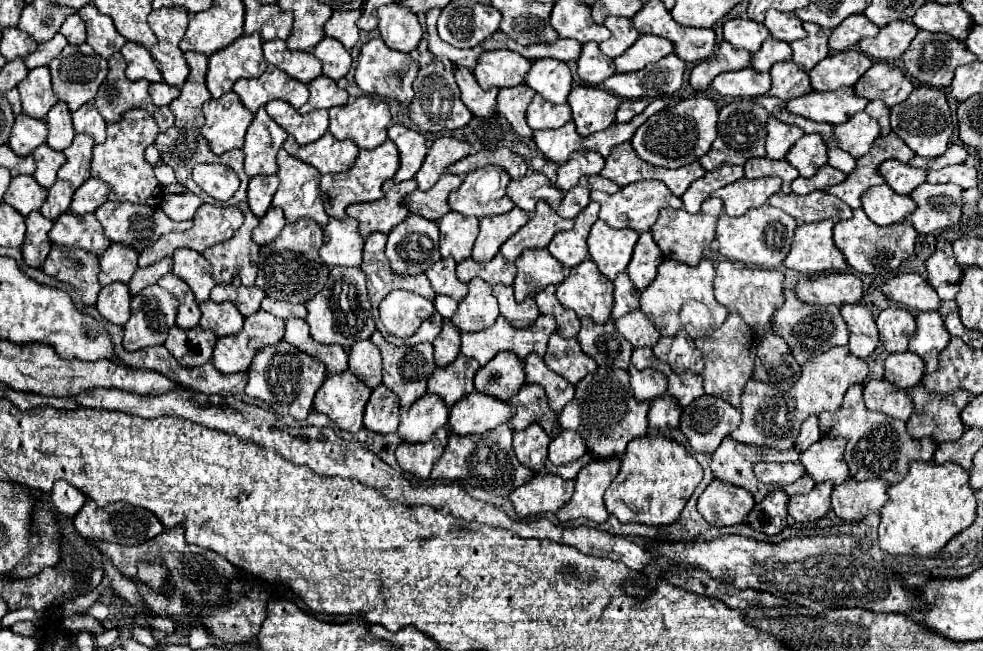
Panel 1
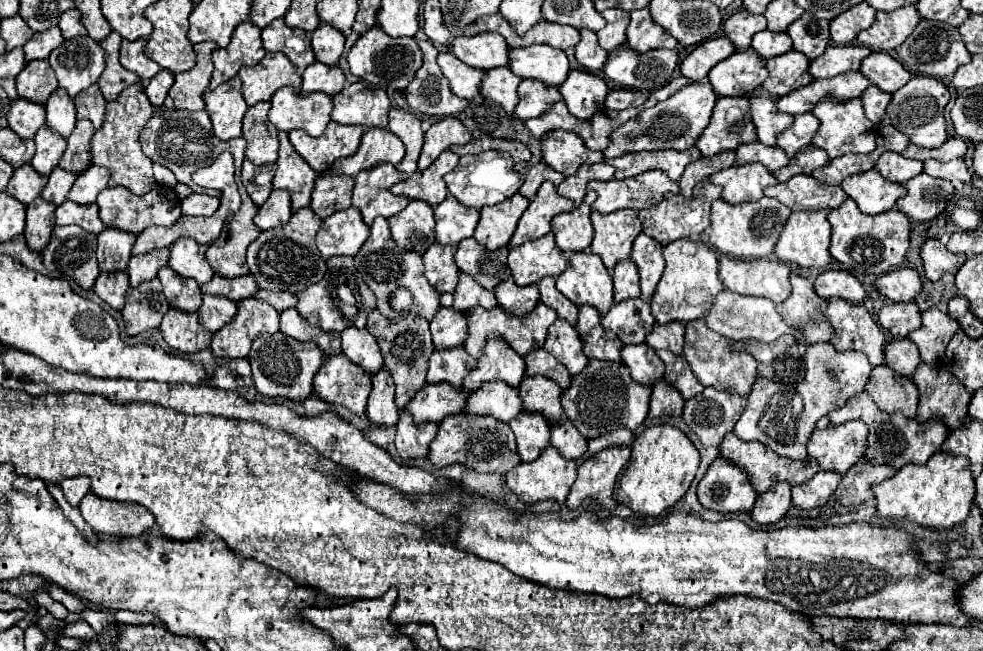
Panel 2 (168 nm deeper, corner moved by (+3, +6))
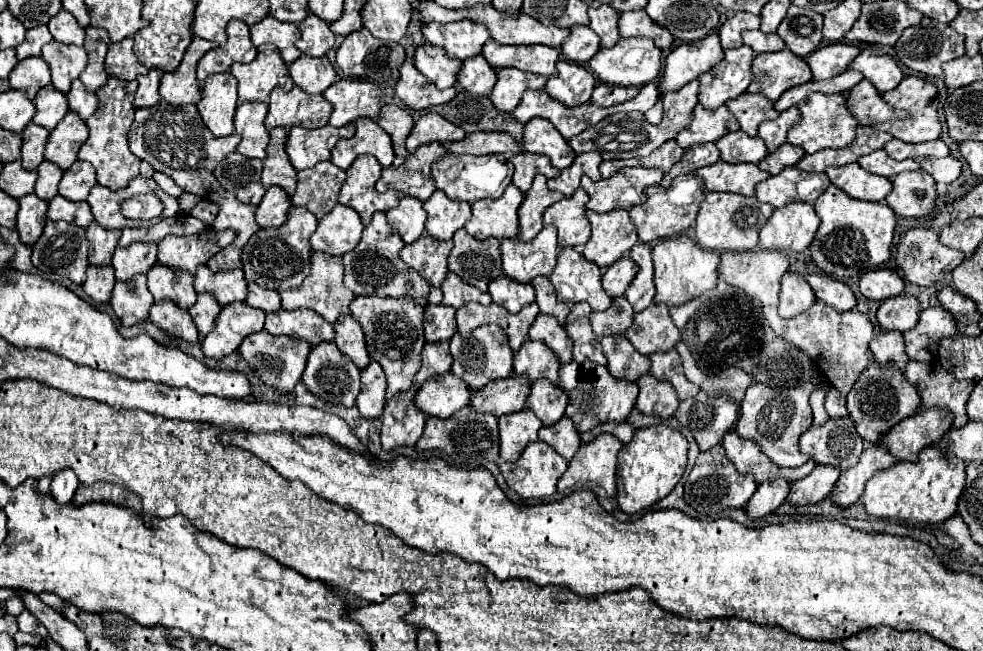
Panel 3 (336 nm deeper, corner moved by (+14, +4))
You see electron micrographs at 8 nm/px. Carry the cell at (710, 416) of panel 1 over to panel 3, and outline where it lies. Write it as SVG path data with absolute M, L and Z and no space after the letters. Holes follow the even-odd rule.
M705 392L683 400L673 414L683 428L689 428L701 450L709 450L735 428L739 420L739 406L727 398L711 398Z

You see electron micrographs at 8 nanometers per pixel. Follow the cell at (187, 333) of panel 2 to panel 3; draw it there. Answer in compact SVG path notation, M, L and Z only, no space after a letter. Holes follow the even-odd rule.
M169 300L155 302L151 306L149 320L153 324L157 324L159 328L163 328L165 332L169 332L171 336L183 338L187 342L197 342L199 340L199 332L197 332L197 326L195 326L191 314L183 308L179 308L177 304L169 302Z

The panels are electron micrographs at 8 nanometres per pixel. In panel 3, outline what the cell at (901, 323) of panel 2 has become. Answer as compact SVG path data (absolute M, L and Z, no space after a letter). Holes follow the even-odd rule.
M895 296L881 302L877 320L883 330L899 330L907 332L919 320L919 302L913 296Z

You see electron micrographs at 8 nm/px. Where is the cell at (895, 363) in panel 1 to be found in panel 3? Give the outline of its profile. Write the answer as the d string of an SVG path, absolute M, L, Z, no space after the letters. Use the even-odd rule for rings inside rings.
M897 330L891 332L879 332L869 342L869 350L873 352L877 364L895 364L899 370L905 368L909 362L909 356L905 354L905 342L903 334Z

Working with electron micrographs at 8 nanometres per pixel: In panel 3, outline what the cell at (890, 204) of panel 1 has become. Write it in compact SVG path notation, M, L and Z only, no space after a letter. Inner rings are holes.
M859 164L831 166L827 170L827 176L837 188L841 188L843 192L847 192L851 198L857 198L857 200L881 202L891 188L891 182L887 178L869 174Z

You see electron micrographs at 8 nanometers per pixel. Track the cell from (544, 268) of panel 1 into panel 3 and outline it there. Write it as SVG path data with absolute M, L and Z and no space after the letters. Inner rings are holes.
M545 226L531 242L505 238L501 252L503 272L511 280L531 282L535 276L549 276L557 262L557 230Z

